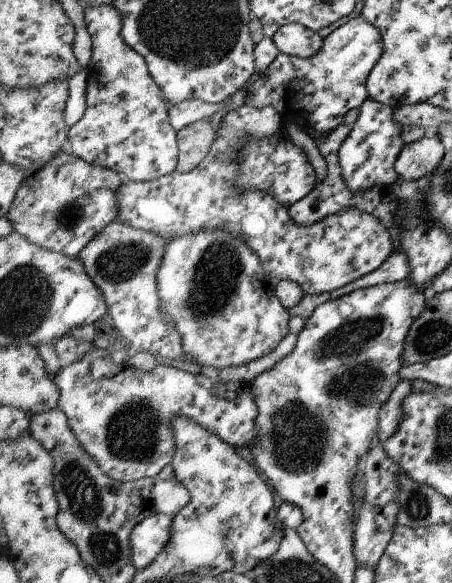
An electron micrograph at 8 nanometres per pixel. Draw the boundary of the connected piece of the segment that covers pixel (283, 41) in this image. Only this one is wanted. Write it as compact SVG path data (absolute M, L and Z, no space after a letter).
M298 23L283 25L271 37L279 52L296 57L312 57L323 46L323 38L318 32Z

